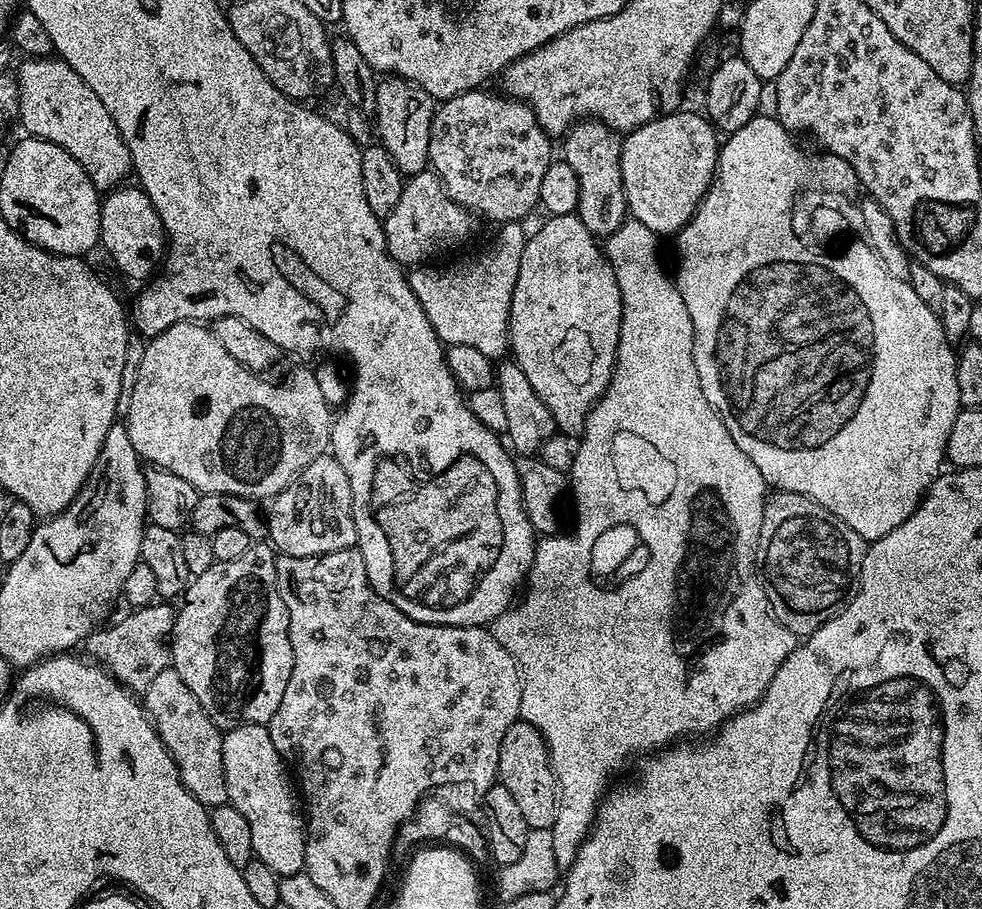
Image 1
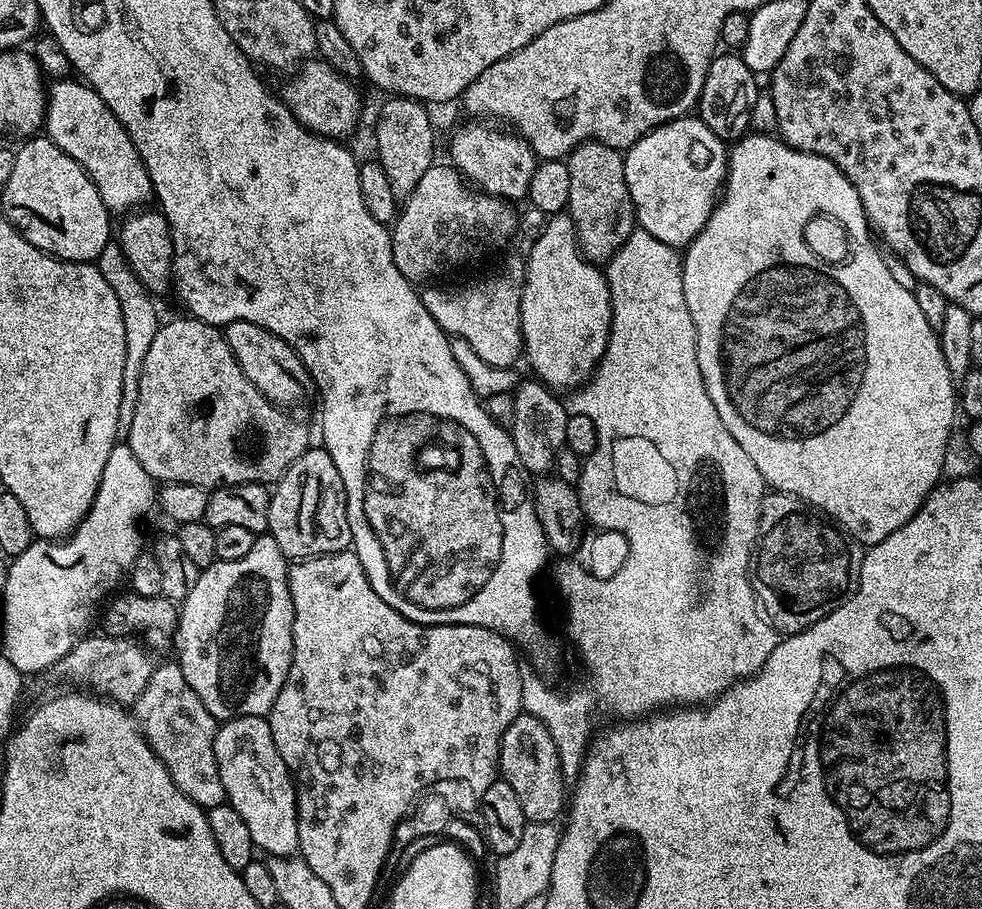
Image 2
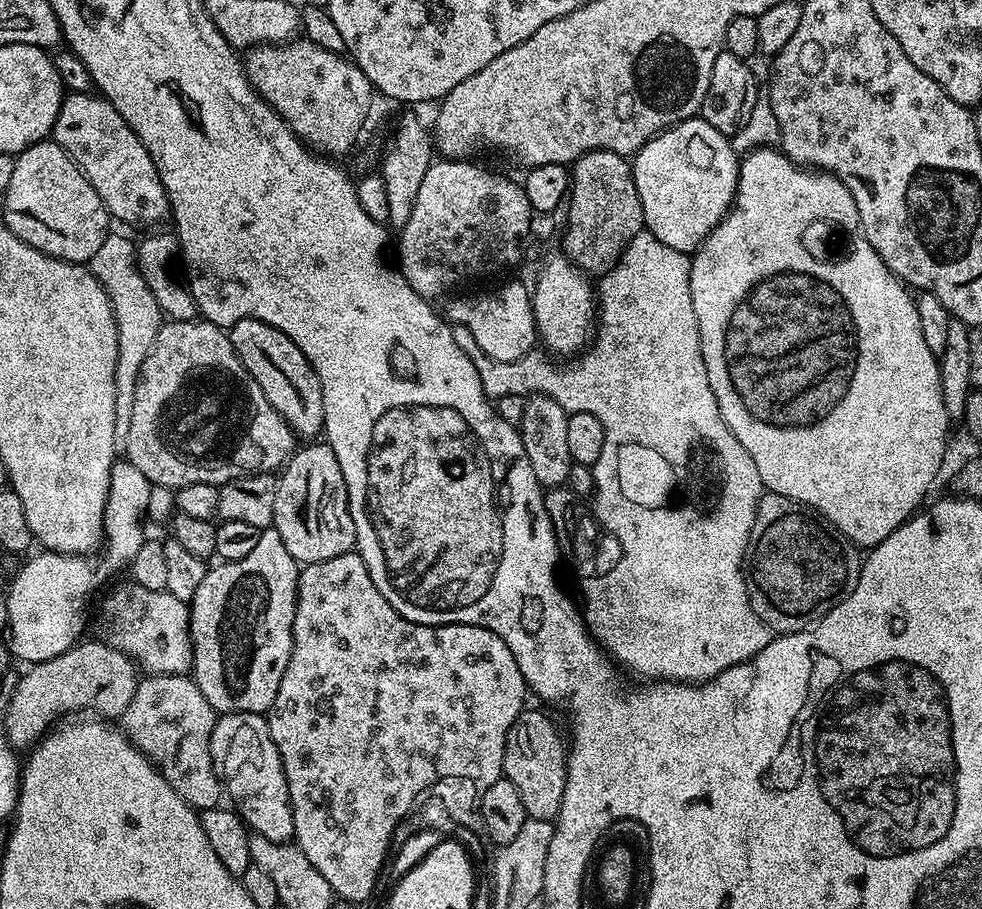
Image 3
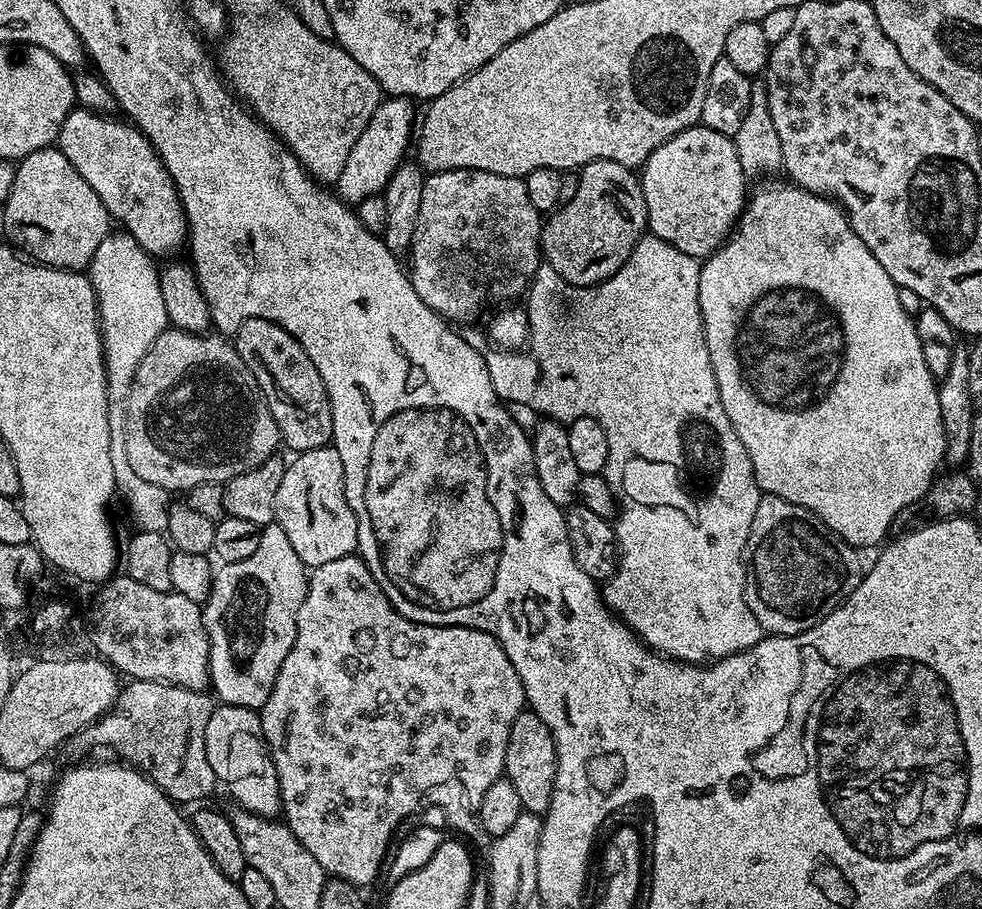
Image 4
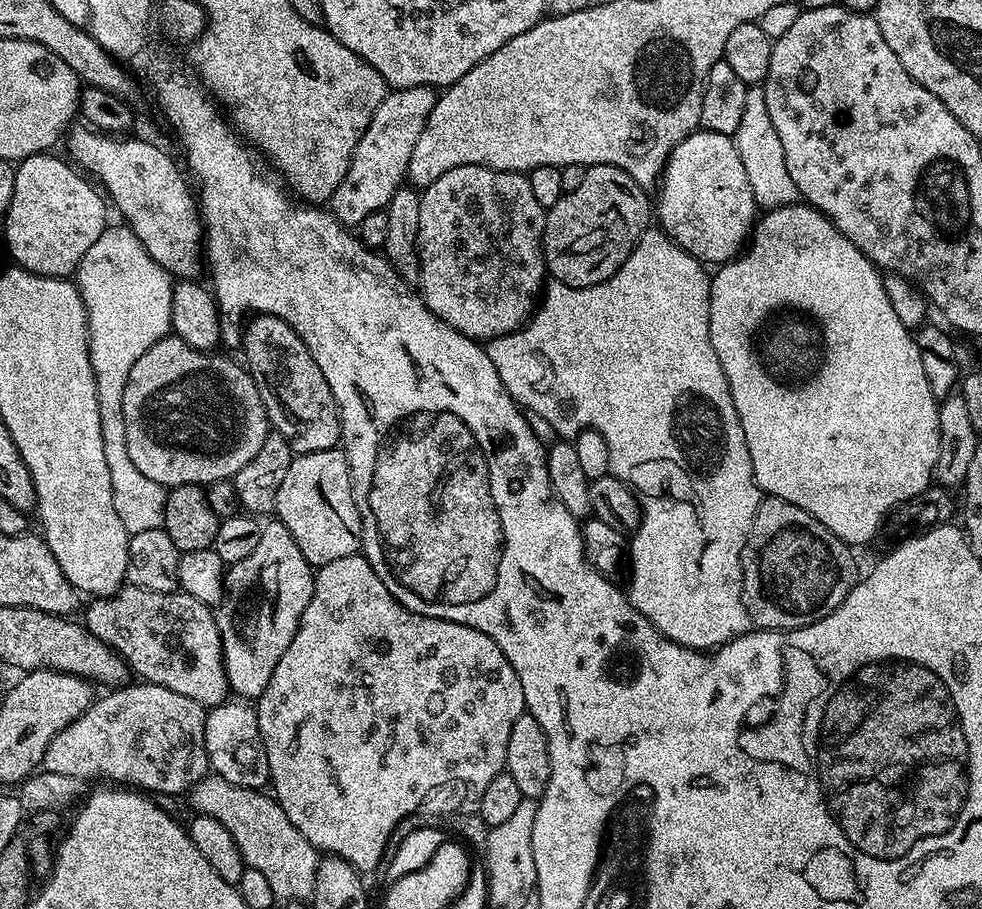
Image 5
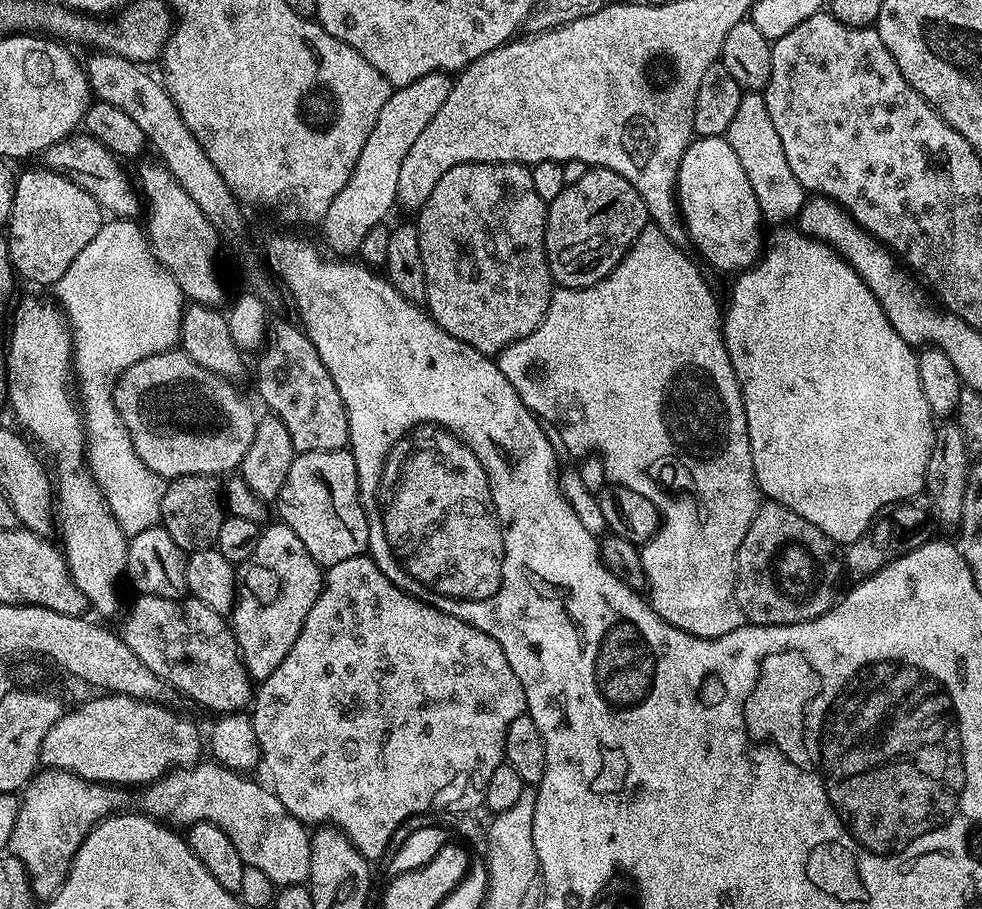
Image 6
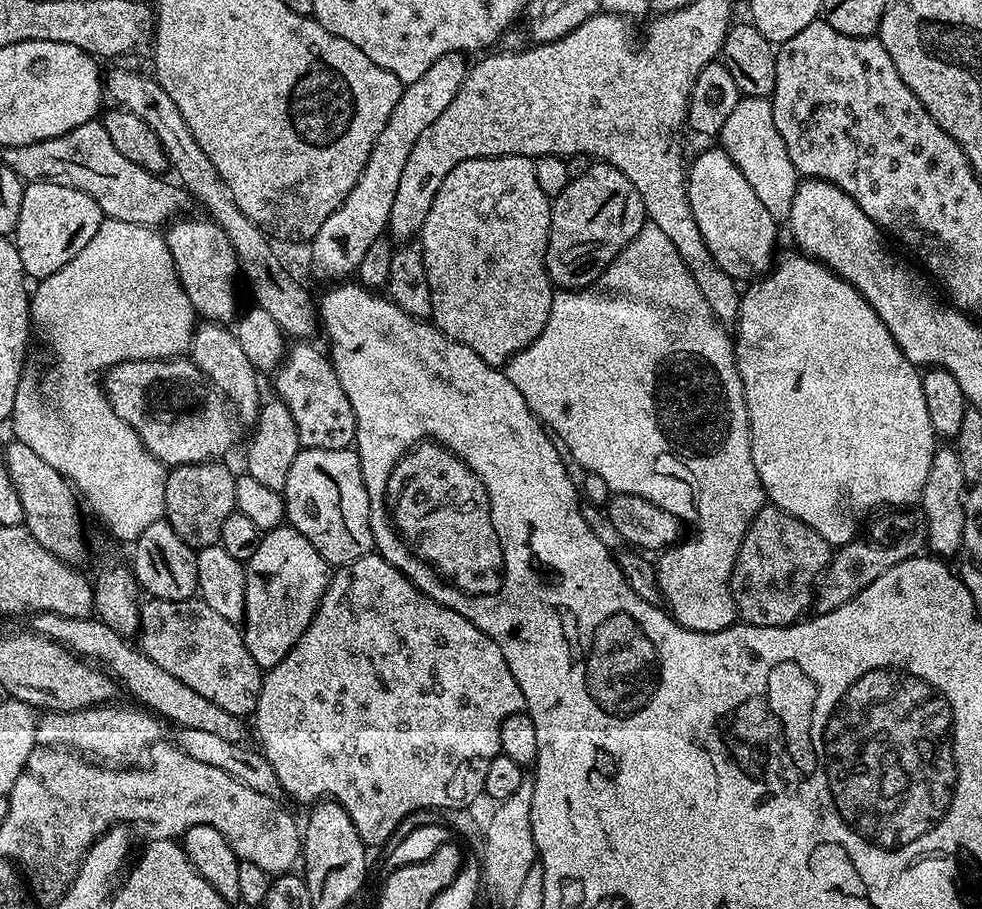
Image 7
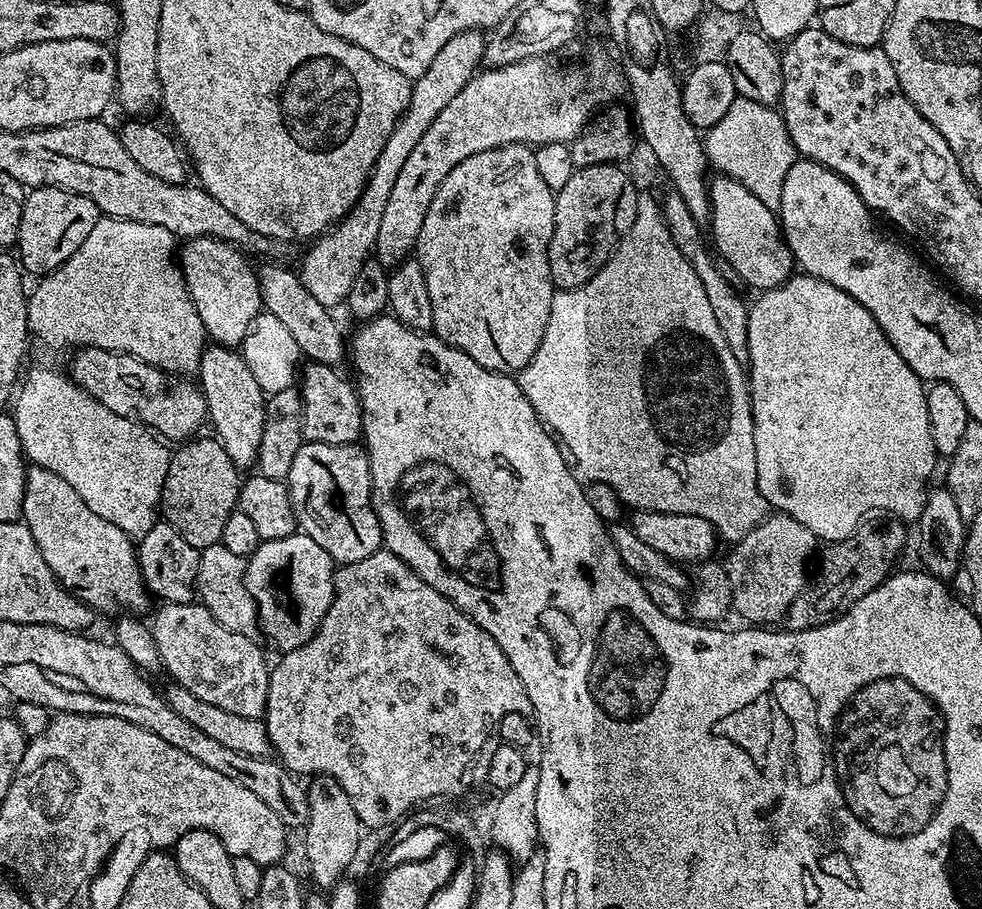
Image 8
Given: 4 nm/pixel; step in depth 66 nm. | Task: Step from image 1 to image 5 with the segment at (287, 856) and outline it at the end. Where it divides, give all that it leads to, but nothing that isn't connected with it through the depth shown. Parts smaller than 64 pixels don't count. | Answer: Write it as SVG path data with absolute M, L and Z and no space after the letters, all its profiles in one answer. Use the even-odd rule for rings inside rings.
M248 702L232 703L217 704L208 712L204 727L208 767L215 775L221 776L223 780L234 786L263 789L269 783L268 763L256 709Z

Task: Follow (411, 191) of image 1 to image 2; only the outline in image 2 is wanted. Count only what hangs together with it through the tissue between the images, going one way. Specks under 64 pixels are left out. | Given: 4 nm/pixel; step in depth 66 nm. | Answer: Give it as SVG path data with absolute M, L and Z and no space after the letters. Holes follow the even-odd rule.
M433 163L422 178L418 178L418 186L403 201L398 215L391 225L392 253L398 270L408 280L419 282L431 276L440 276L447 268L456 268L463 260L471 258L475 252L488 252L491 248L500 248L516 232L516 212L511 203L492 196L489 192L479 191L469 186L464 177L447 163Z

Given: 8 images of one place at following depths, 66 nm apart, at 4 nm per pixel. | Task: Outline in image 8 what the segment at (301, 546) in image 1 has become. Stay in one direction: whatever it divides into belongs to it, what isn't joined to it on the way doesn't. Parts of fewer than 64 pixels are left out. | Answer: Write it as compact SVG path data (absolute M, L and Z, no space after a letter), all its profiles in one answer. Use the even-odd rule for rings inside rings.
M301 444L286 481L299 531L304 532L337 565L358 562L381 551L384 535L372 509L370 462L363 447L356 444Z

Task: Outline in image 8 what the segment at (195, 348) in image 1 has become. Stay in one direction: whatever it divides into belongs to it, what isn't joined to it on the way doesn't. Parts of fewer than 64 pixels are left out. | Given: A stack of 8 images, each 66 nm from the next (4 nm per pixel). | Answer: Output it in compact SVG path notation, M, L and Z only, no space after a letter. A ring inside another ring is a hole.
M87 346L77 347L75 352L70 379L114 414L136 420L168 442L191 440L203 424L205 427L208 407L204 393L193 381L191 384L191 379L156 368L128 353Z

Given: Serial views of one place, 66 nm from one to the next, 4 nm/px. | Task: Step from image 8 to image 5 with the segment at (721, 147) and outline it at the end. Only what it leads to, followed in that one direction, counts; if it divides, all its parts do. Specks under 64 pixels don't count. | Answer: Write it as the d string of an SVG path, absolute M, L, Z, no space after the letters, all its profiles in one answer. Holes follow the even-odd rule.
M749 87L746 107L742 109L742 122L738 122L734 139L738 158L742 158L742 166L746 166L746 178L750 178L750 190L754 190L754 198L761 209L781 208L801 199L794 178L790 178L790 170L786 170L786 154L782 154L782 141L778 139L778 130L774 130L770 110L766 110L763 87Z

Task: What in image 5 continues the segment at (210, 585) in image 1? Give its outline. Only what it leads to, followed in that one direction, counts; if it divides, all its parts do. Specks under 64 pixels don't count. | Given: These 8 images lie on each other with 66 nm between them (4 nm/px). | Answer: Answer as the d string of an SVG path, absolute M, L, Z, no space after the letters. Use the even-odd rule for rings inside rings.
M279 522L264 524L262 539L258 547L250 553L250 558L242 558L242 562L231 565L224 574L224 598L215 609L216 625L224 647L224 669L228 679L228 687L240 698L255 698L266 690L266 682L270 682L270 674L274 674L274 666L286 654L286 646L294 638L300 625L306 606L310 606L310 598L314 594L314 568L306 562L302 550L298 550L298 542Z

